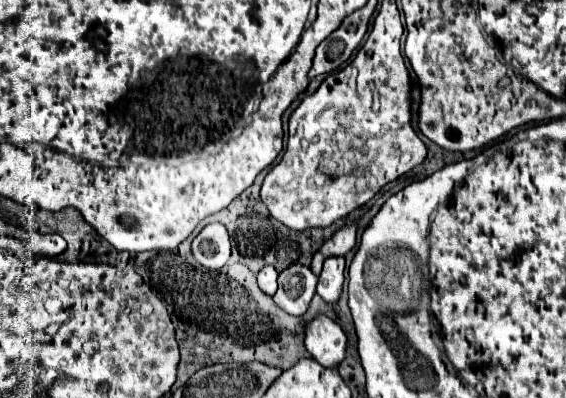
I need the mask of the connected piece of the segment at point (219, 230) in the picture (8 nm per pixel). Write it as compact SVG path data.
M207 224L191 242L195 260L207 270L219 270L231 256L231 238L223 224Z

